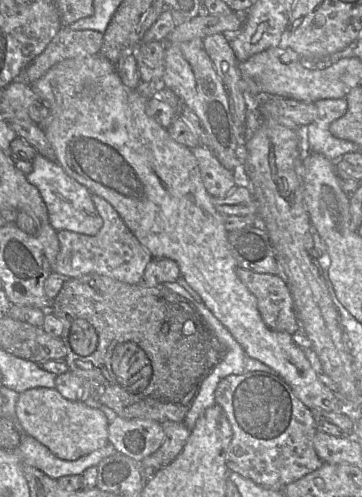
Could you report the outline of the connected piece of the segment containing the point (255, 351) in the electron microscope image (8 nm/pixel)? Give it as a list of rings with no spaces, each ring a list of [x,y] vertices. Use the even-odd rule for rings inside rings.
[[[100,54],[63,60],[49,69],[41,78],[33,82],[31,84],[31,88],[39,96],[42,104],[49,111],[47,117],[42,119],[41,127],[55,151],[56,162],[59,163],[64,171],[70,177],[84,185],[92,194],[98,195],[109,202],[118,212],[127,227],[136,236],[139,242],[149,251],[153,258],[170,258],[178,264],[180,276],[182,276],[188,285],[200,295],[202,303],[228,329],[234,339],[241,345],[247,356],[257,359],[272,368],[277,373],[277,375],[280,376],[291,387],[294,394],[309,409],[322,409],[326,411],[341,410],[343,404],[341,398],[336,393],[332,385],[327,380],[325,380],[321,373],[317,372],[313,368],[311,356],[307,355],[305,350],[294,341],[291,334],[287,332],[271,330],[264,323],[258,310],[255,296],[239,279],[236,273],[238,265],[229,248],[229,232],[224,226],[224,216],[230,215],[222,215],[214,207],[213,197],[207,192],[204,186],[198,166],[198,161],[192,150],[173,140],[166,128],[161,126],[155,119],[147,115],[146,104],[148,97],[143,95],[137,89],[133,90],[126,87],[117,72],[116,65]]]

